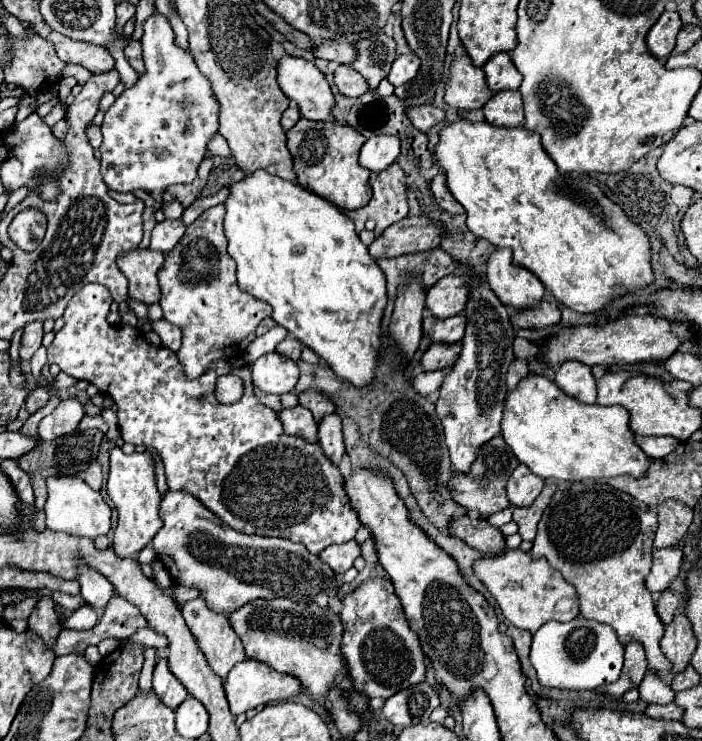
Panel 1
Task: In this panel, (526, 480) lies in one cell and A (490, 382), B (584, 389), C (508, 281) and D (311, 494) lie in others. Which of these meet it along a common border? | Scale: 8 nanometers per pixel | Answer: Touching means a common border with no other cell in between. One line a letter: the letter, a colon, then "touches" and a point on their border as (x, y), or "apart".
A: apart
B: apart
C: apart
D: apart

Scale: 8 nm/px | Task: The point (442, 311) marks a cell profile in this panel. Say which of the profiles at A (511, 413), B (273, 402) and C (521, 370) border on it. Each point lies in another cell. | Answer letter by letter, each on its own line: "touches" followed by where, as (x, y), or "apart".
A: apart
B: apart
C: apart

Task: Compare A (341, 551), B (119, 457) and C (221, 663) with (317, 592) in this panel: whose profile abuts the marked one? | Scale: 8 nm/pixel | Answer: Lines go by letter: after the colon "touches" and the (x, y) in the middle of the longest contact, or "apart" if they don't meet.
A: touches (327, 565)
B: touches (161, 520)
C: touches (212, 609)

